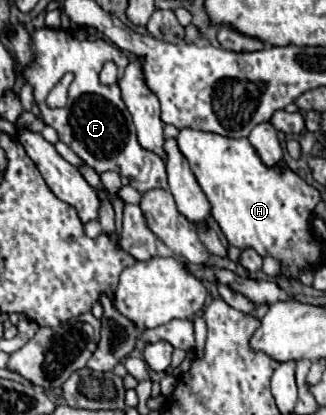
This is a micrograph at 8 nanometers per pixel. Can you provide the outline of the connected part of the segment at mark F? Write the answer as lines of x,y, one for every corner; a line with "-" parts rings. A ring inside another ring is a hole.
41,27
33,37
33,49
35,49
35,61
25,67
23,77
27,83
35,89
35,101
41,107
43,121
57,129
59,141
67,143
87,165
91,165
97,173
105,171
117,171
119,175
125,175
129,179
135,179
141,171
145,171
145,191
149,189
167,189
167,173
165,173
165,161
153,153
145,151
139,141
133,127
133,119
121,99
119,85
101,85
99,83
99,71
105,61
115,61
119,73
123,75
129,57
115,47
113,43
105,39
77,39
65,29
51,29
-
67,73
75,73
75,79
69,85
69,101
61,109
49,109
45,105
45,99
49,91
59,83
59,79

